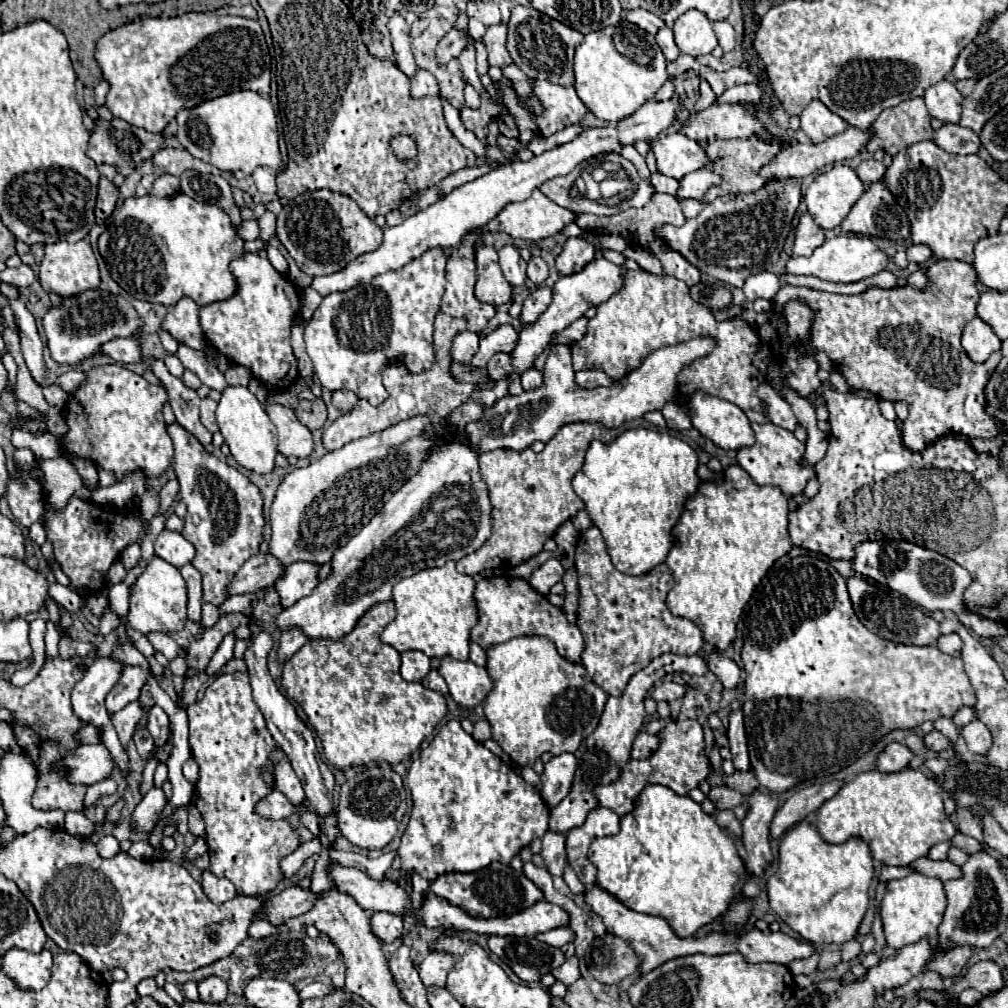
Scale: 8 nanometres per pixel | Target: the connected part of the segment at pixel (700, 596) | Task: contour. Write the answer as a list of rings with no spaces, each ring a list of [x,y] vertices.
[[[729,465],[721,471],[719,479],[701,481],[695,495],[685,503],[685,511],[679,523],[673,527],[675,543],[667,555],[667,567],[673,573],[675,585],[667,595],[667,607],[673,615],[691,619],[701,631],[705,641],[713,643],[717,651],[725,651],[735,639],[735,627],[743,613],[743,607],[751,599],[753,589],[759,585],[767,569],[791,549],[789,541],[789,507],[787,497],[777,487],[761,487],[737,465]]]

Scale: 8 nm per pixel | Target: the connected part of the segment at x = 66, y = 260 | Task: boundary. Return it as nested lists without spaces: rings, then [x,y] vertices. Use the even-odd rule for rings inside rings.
[[[57,241],[53,245],[45,245],[45,257],[39,267],[39,281],[45,291],[53,291],[61,297],[75,297],[77,293],[85,293],[85,289],[97,289],[101,279],[99,279],[99,265],[91,245],[87,241],[77,243]]]

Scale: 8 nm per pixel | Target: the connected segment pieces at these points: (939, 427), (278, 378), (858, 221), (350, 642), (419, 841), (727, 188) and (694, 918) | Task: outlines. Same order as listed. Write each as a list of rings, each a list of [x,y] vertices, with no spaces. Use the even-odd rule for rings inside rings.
[[[937,259],[937,261],[935,261],[935,263],[931,263],[931,265],[929,265],[929,267],[927,267],[927,271],[925,271],[925,275],[927,275],[927,289],[915,289],[915,287],[909,287],[909,285],[903,285],[903,287],[893,287],[893,289],[881,289],[881,287],[867,287],[867,289],[865,289],[865,291],[863,291],[863,293],[859,293],[859,295],[835,295],[835,293],[823,293],[823,291],[813,291],[813,289],[807,289],[807,287],[793,287],[793,285],[783,285],[783,287],[781,287],[781,289],[779,289],[779,291],[777,291],[777,295],[775,295],[775,299],[773,299],[773,317],[771,317],[771,325],[773,325],[773,327],[775,327],[775,337],[773,337],[773,341],[771,341],[771,347],[773,347],[773,355],[775,355],[775,357],[777,357],[777,367],[779,367],[779,371],[781,371],[781,375],[783,375],[783,381],[785,381],[785,383],[783,383],[783,385],[785,385],[785,387],[789,387],[789,389],[793,389],[793,391],[797,391],[797,395],[801,395],[801,397],[807,397],[807,395],[811,395],[811,393],[815,393],[815,391],[817,391],[817,387],[819,387],[819,377],[817,377],[817,371],[819,371],[819,365],[817,365],[817,361],[815,361],[815,357],[813,357],[813,355],[811,355],[811,353],[807,353],[807,351],[805,351],[805,349],[803,349],[803,345],[809,345],[809,347],[811,347],[811,349],[813,349],[813,351],[825,351],[825,353],[827,353],[827,355],[829,355],[829,359],[831,359],[831,361],[833,361],[833,369],[835,369],[835,371],[839,371],[839,373],[841,373],[841,375],[843,375],[843,377],[845,377],[845,379],[847,379],[847,383],[849,383],[849,385],[851,385],[851,387],[855,387],[855,389],[867,389],[867,391],[871,391],[871,393],[873,393],[873,395],[877,395],[877,397],[879,397],[879,399],[889,399],[889,401],[907,401],[907,403],[909,403],[909,417],[907,417],[907,419],[905,419],[905,421],[903,421],[903,427],[901,427],[901,433],[903,433],[903,443],[905,443],[905,445],[907,445],[907,447],[909,447],[909,449],[913,449],[913,451],[921,451],[921,449],[923,449],[923,447],[927,447],[927,445],[929,445],[929,443],[933,443],[933,441],[935,441],[935,439],[939,439],[939,437],[943,437],[943,435],[951,435],[951,433],[953,433],[953,435],[967,435],[967,437],[979,437],[979,439],[991,439],[991,437],[995,437],[995,435],[999,435],[999,433],[1001,433],[1001,425],[999,425],[999,423],[997,423],[997,421],[995,421],[995,419],[993,419],[993,417],[989,417],[989,415],[987,415],[987,413],[985,413],[985,397],[983,397],[983,387],[985,387],[985,383],[987,383],[987,381],[989,381],[989,377],[991,377],[991,373],[993,373],[993,371],[995,371],[995,367],[997,367],[997,363],[999,363],[999,361],[1001,361],[1001,353],[999,353],[999,351],[997,351],[997,355],[991,355],[991,357],[989,357],[989,359],[987,359],[987,361],[985,361],[985,363],[973,363],[973,361],[971,361],[971,359],[969,359],[969,357],[967,357],[967,353],[965,353],[965,349],[963,349],[963,347],[961,347],[961,331],[963,331],[963,327],[965,327],[965,325],[967,325],[967,321],[971,321],[971,319],[973,319],[973,317],[975,317],[975,315],[977,315],[977,313],[975,313],[975,305],[977,305],[977,297],[979,297],[979,291],[977,291],[977,285],[975,285],[975,283],[977,283],[977,277],[975,277],[975,269],[973,269],[973,265],[967,265],[967,263],[963,263],[963,261],[947,261],[947,259]],[[789,301],[801,301],[801,303],[805,303],[805,305],[807,305],[807,307],[809,307],[809,309],[811,309],[811,311],[813,311],[813,313],[815,313],[815,319],[813,319],[813,325],[811,325],[811,335],[809,335],[809,341],[807,341],[807,343],[803,343],[803,345],[801,345],[801,343],[787,343],[787,341],[785,341],[785,319],[783,319],[783,309],[785,309],[785,305],[787,305],[787,303],[789,303]],[[929,353],[931,353],[931,355],[935,355],[935,353],[937,353],[937,359],[929,359],[929,361],[931,361],[931,363],[927,363],[927,359],[925,359],[925,357],[927,357],[927,355],[929,355]]]
[[[245,253],[239,259],[233,259],[229,263],[229,271],[233,273],[237,281],[235,295],[225,301],[203,305],[199,311],[201,329],[207,335],[207,341],[221,355],[225,355],[233,365],[247,367],[253,373],[253,377],[257,377],[269,389],[277,385],[295,383],[299,371],[297,371],[297,357],[291,347],[291,325],[299,317],[299,311],[301,311],[301,291],[285,275],[275,271],[267,257],[261,257],[257,253]]]
[[[883,181],[867,187],[853,205],[851,213],[843,219],[841,229],[847,233],[877,235],[887,239],[907,239],[911,233],[905,209],[897,203]]]
[[[385,601],[385,603],[373,605],[373,607],[357,621],[355,629],[353,629],[351,633],[347,633],[345,637],[341,637],[341,639],[337,639],[337,641],[333,641],[333,639],[309,639],[309,641],[285,663],[283,681],[281,681],[281,683],[283,683],[285,691],[287,691],[287,695],[289,695],[291,699],[295,699],[295,701],[303,707],[303,711],[307,713],[309,723],[313,723],[315,731],[319,733],[319,737],[321,737],[321,741],[323,741],[323,751],[325,751],[327,761],[329,761],[331,765],[335,765],[337,769],[347,769],[347,767],[363,765],[363,763],[369,763],[369,761],[387,761],[387,763],[391,763],[391,765],[393,765],[393,763],[399,763],[399,761],[407,759],[407,757],[425,741],[425,737],[433,735],[435,725],[447,715],[445,697],[443,697],[441,693],[431,691],[431,689],[423,687],[421,683],[409,683],[409,681],[405,681],[405,679],[399,675],[399,659],[401,659],[401,657],[399,657],[399,651],[393,649],[391,645],[385,645],[385,643],[381,641],[381,637],[379,637],[381,631],[385,629],[385,625],[389,625],[389,621],[393,621],[393,617],[395,617],[395,605],[393,605],[393,601]]]
[[[459,721],[445,723],[429,747],[419,753],[417,761],[409,767],[405,787],[411,789],[413,797],[411,819],[399,845],[401,871],[405,871],[407,877],[411,871],[419,871],[421,877],[433,881],[449,871],[469,873],[483,869],[493,861],[509,863],[513,855],[535,839],[541,839],[549,829],[549,807],[541,799],[541,793],[533,785],[525,783],[497,755],[467,735]]]
[[[757,137],[751,139],[735,139],[735,141],[713,141],[703,145],[703,149],[707,151],[707,155],[713,159],[707,169],[713,169],[717,173],[723,175],[723,183],[719,187],[713,187],[705,193],[705,203],[711,203],[715,197],[719,195],[727,195],[727,193],[749,193],[749,191],[757,191],[759,187],[763,187],[767,181],[761,179],[757,175],[757,171],[771,161],[773,155],[777,155],[781,151],[781,145],[777,143],[763,143]]]
[[[647,785],[635,799],[633,811],[621,817],[621,831],[593,841],[589,859],[597,867],[597,885],[601,889],[637,913],[667,919],[679,937],[691,937],[697,929],[721,917],[735,897],[739,875],[745,873],[733,841],[727,839],[715,819],[703,813],[701,805],[691,797],[681,797],[663,785]]]

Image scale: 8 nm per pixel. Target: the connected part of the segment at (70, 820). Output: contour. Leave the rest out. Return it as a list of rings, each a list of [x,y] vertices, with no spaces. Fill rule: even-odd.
[[[67,811],[65,813],[65,831],[75,837],[91,837],[93,821],[89,821],[81,811]]]

